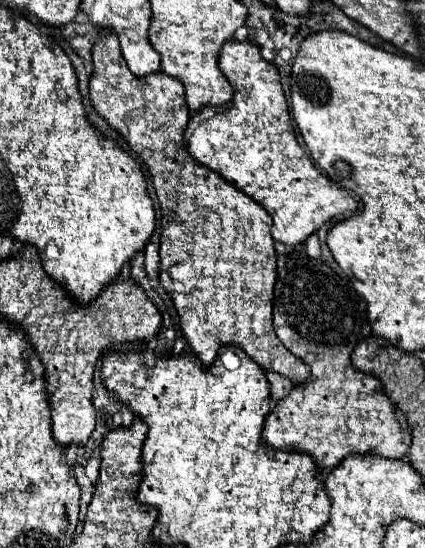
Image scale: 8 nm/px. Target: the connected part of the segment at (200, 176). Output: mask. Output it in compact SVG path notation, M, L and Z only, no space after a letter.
M100 31L92 49L94 73L90 79L90 101L96 113L112 125L136 157L146 165L156 187L160 209L164 213L160 237L160 285L166 289L180 317L180 327L190 351L206 369L224 345L238 345L264 371L274 371L288 377L294 385L304 385L310 377L310 367L294 357L272 331L272 295L276 283L276 251L270 235L270 215L248 195L224 181L218 173L192 161L184 147L184 131L190 121L190 109L184 99L184 87L178 79L164 73L150 77L132 77L112 31Z

